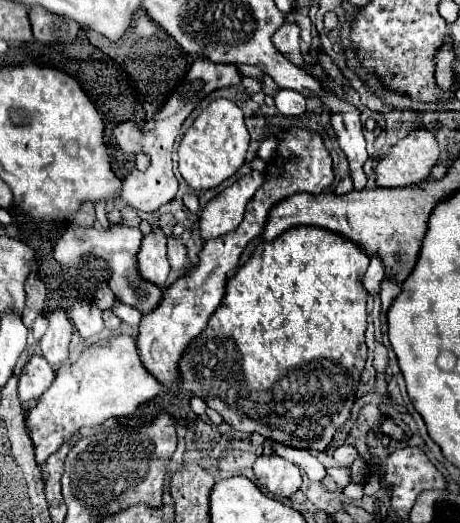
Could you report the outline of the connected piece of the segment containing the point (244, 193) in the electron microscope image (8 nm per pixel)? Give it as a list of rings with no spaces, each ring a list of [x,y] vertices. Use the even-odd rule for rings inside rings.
[[[251,171],[235,181],[231,187],[223,189],[215,199],[211,199],[201,213],[201,237],[211,239],[237,229],[245,213],[247,201],[263,185],[265,177],[259,171]]]

